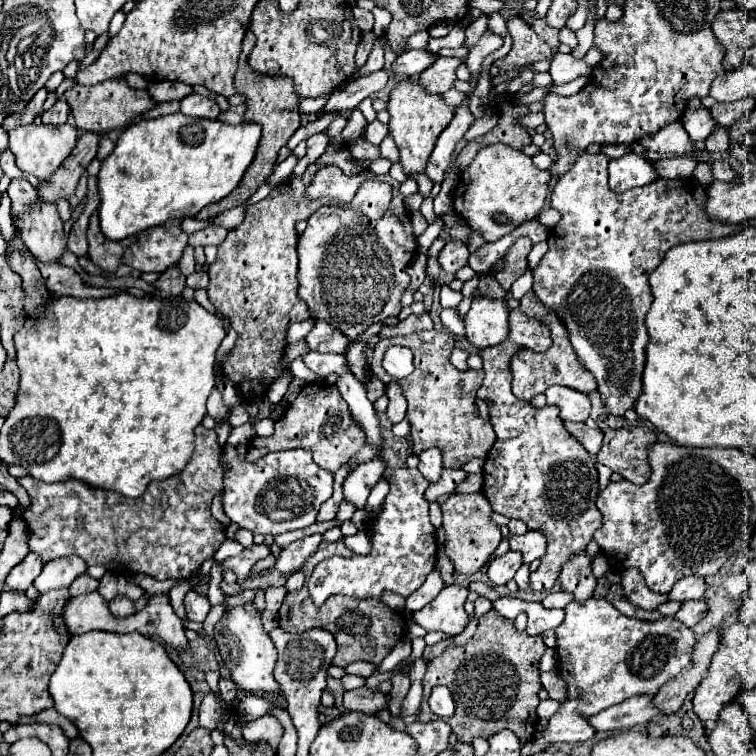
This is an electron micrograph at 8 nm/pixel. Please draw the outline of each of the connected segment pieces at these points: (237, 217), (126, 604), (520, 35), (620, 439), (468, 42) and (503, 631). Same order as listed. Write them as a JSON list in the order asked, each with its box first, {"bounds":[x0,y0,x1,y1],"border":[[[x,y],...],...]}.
[{"bounds":[212,204,246,230],"border":[[[242,204],[242,206],[238,206],[238,208],[232,208],[232,210],[228,210],[228,212],[222,212],[222,214],[218,214],[218,216],[212,220],[212,224],[224,226],[226,230],[230,230],[230,228],[234,228],[234,226],[238,226],[238,224],[242,222],[244,210],[246,210],[246,206]]]},{"bounds":[110,596,136,618],"border":[[[122,596],[122,598],[114,598],[110,602],[110,612],[116,618],[128,618],[128,616],[132,616],[136,612],[136,608],[134,608],[134,602],[132,600],[128,600],[128,598]]]},{"bounds":[494,16,552,70],"border":[[[512,16],[510,20],[506,20],[506,26],[512,36],[512,50],[508,52],[508,56],[494,62],[500,70],[522,68],[526,64],[532,64],[538,60],[548,60],[552,56],[550,46],[546,42],[542,42],[536,36],[536,32],[520,16]]]},{"bounds":[596,426,656,484],"border":[[[644,426],[616,430],[608,428],[604,430],[604,442],[596,456],[600,464],[608,466],[612,472],[618,472],[624,480],[640,484],[650,476],[646,448],[652,442],[656,442],[656,432]]]},{"bounds":[464,16,486,50],"border":[[[486,16],[478,18],[476,22],[472,22],[468,28],[466,28],[466,40],[464,40],[464,46],[470,50],[476,46],[476,42],[480,40],[480,36],[486,32]]]},{"bounds":[418,610,546,744],"border":[[[494,610],[486,612],[478,620],[478,630],[466,646],[448,648],[442,656],[428,664],[428,670],[422,680],[424,698],[418,714],[418,722],[436,720],[438,716],[428,708],[428,696],[434,686],[448,686],[456,704],[456,712],[450,718],[442,718],[452,726],[452,732],[458,734],[460,742],[472,742],[472,738],[488,738],[498,730],[512,730],[522,744],[536,736],[538,728],[538,690],[540,686],[540,668],[538,662],[546,652],[542,636],[528,636],[518,632],[512,620],[496,614]]]}]

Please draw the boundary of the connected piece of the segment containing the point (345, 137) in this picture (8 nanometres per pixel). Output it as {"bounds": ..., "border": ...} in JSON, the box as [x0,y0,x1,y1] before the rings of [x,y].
{"bounds":[330,108,368,148],"border":[[[354,108],[354,110],[350,112],[350,118],[348,118],[346,128],[342,130],[342,134],[340,134],[340,136],[330,138],[330,144],[334,142],[334,144],[340,148],[340,144],[348,142],[350,138],[360,138],[360,136],[362,136],[362,130],[364,130],[364,126],[366,126],[366,124],[368,124],[368,122],[366,122],[364,114],[360,112],[360,108]]]}

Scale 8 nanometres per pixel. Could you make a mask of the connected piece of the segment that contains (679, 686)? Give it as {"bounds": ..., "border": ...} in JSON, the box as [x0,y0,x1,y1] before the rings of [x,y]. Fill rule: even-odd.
{"bounds":[654,628,718,716],"border":[[[718,628],[706,632],[700,642],[694,648],[692,654],[692,662],[690,666],[686,666],[682,670],[680,676],[676,676],[674,680],[670,680],[666,686],[662,686],[658,698],[654,698],[654,706],[660,710],[660,716],[672,714],[676,712],[684,698],[698,686],[698,682],[706,676],[706,668],[710,662],[710,656],[714,654],[714,650],[718,648]]]}

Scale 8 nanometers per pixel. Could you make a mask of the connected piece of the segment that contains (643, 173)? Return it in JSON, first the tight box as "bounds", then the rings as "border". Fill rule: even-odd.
{"bounds":[608,152,658,192],"border":[[[628,152],[622,158],[610,160],[608,170],[610,170],[608,184],[610,184],[610,190],[614,192],[626,192],[630,188],[644,186],[644,182],[650,184],[658,178],[658,174],[654,174],[654,166],[646,158],[634,152]]]}

